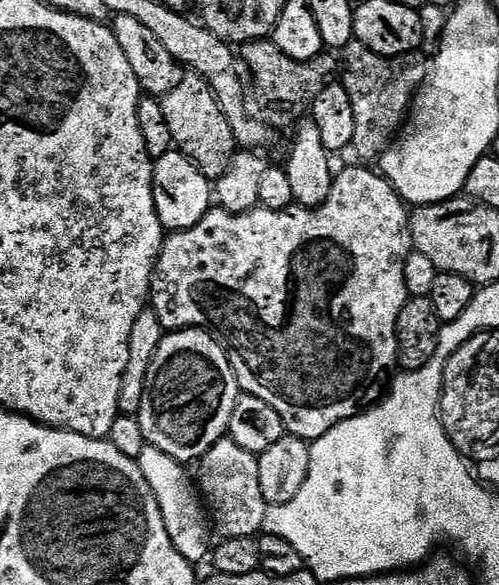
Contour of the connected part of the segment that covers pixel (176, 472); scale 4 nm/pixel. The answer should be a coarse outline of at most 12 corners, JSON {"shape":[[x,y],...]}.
{"shape":[[144,445],[137,459],[172,542],[199,564],[211,520],[182,463]]}

